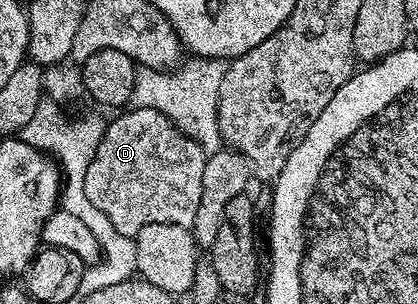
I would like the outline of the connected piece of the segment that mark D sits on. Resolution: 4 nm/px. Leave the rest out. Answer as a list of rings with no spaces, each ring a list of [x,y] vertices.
[[[133,108],[114,116],[117,117],[105,125],[102,141],[84,179],[91,206],[103,210],[103,214],[111,218],[111,226],[124,236],[136,238],[139,230],[151,226],[151,222],[167,222],[192,229],[195,214],[199,211],[199,194],[203,194],[203,166],[207,159],[201,147],[187,133],[180,132],[167,117],[150,108]]]

